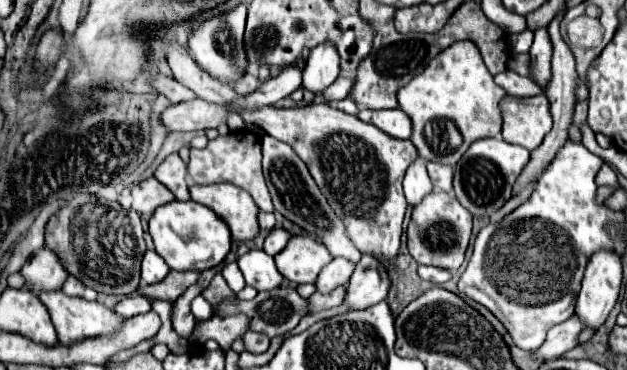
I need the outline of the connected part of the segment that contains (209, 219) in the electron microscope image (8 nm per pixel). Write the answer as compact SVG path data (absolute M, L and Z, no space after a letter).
M174 200L170 204L160 206L150 218L150 236L154 240L156 252L166 260L172 270L202 272L214 268L224 262L232 246L228 224L218 214L214 214L214 210L192 200Z

